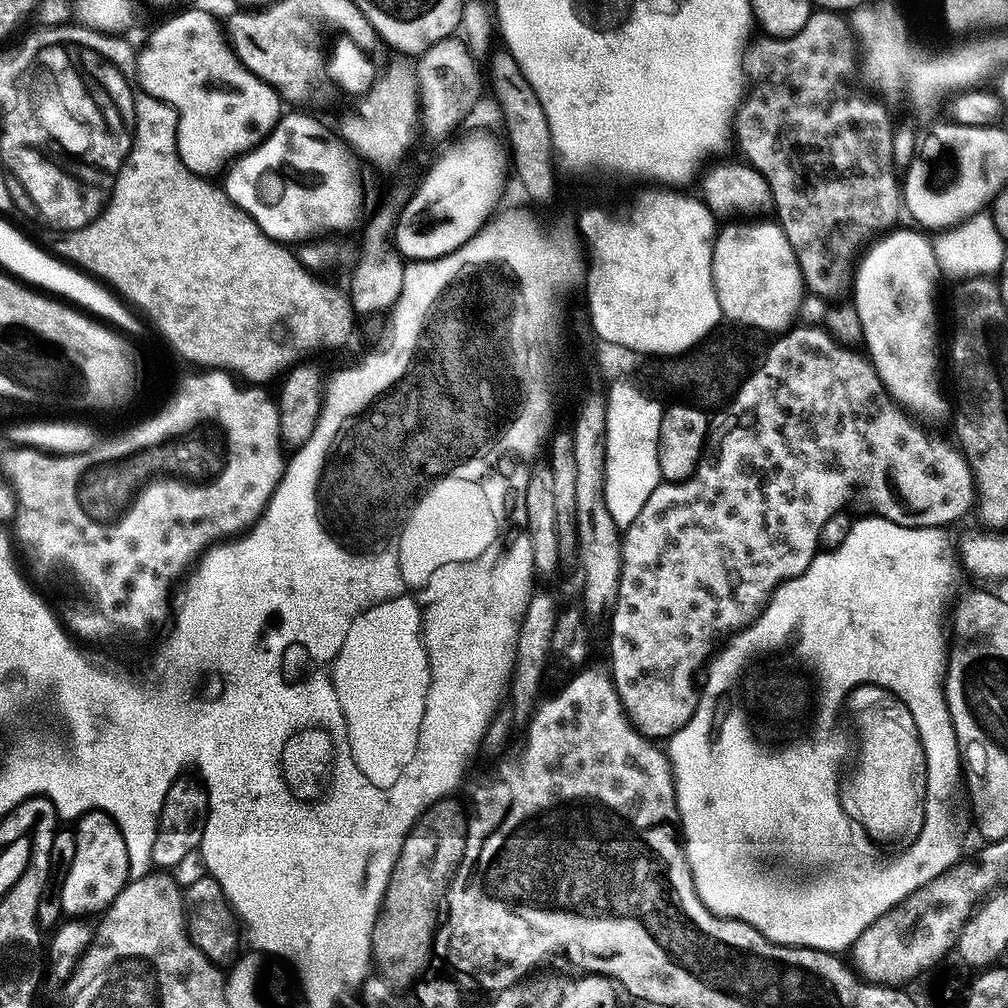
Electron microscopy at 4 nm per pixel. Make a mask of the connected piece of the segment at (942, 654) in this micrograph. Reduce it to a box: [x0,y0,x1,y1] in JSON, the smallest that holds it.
[666,514,962,954]

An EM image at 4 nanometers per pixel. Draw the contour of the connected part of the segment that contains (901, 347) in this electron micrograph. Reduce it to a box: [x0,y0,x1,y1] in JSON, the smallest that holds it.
[854,228,950,416]

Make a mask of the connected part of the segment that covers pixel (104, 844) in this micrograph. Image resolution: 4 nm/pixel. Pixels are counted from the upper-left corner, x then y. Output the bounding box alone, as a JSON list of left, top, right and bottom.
[59,812,130,918]

